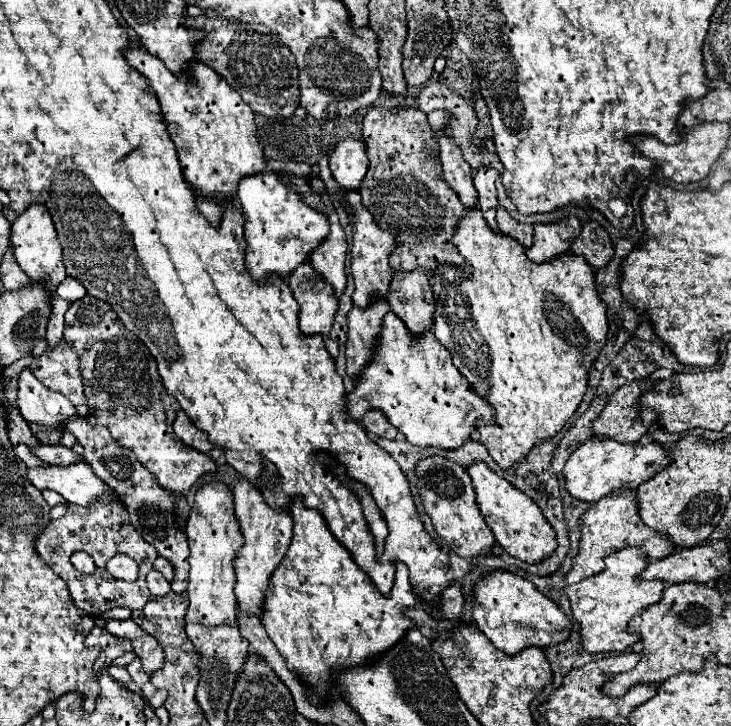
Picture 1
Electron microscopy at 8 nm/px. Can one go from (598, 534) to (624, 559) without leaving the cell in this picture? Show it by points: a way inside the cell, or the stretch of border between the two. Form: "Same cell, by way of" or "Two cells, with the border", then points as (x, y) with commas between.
Two cells, with the border (587, 578), (600, 574), (604, 570), (604, 559), (619, 550), (623, 550), (623, 548), (637, 547), (641, 549), (647, 555), (648, 562)

